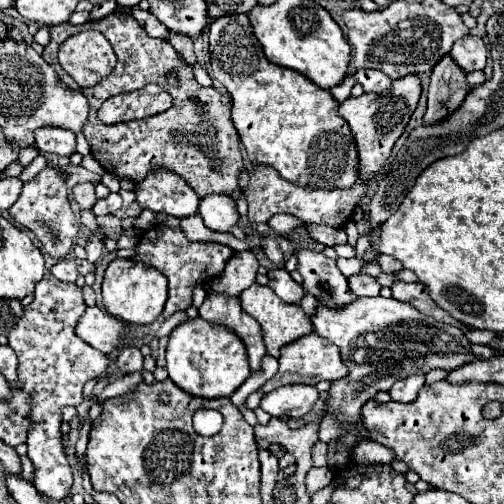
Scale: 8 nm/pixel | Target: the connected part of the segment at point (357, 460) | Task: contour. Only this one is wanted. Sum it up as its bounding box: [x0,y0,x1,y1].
[352,439,394,464]

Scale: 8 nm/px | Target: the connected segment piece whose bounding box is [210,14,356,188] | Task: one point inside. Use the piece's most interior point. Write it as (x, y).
(283, 120)

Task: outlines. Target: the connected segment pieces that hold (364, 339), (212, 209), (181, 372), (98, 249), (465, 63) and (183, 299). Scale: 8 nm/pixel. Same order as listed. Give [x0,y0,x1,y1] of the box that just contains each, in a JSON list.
[[310,298,478,426],[198,194,240,232],[166,318,250,400],[86,232,104,264],[450,34,488,72],[132,226,234,318]]

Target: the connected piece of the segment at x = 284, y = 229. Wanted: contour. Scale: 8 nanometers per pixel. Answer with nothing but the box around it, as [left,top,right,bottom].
[268,214,302,236]

